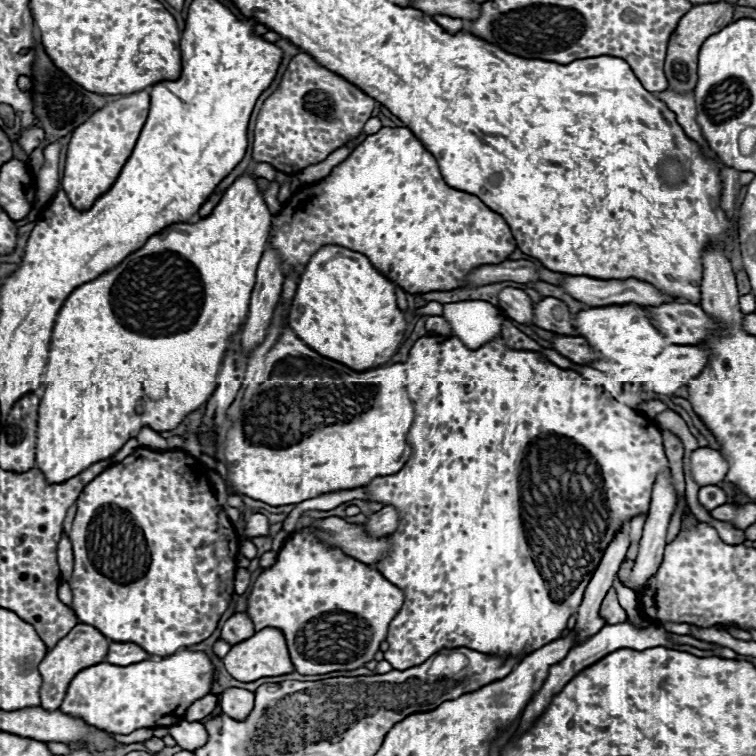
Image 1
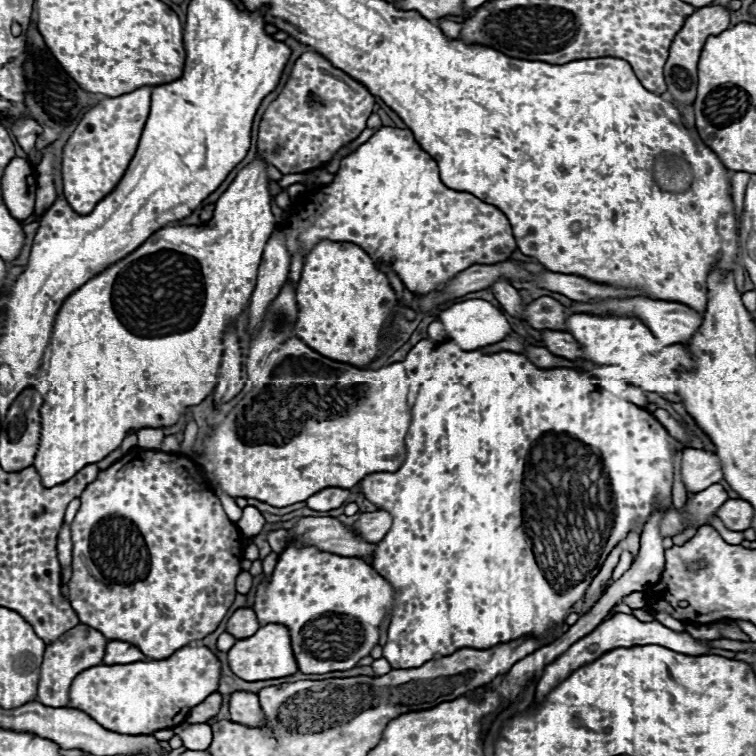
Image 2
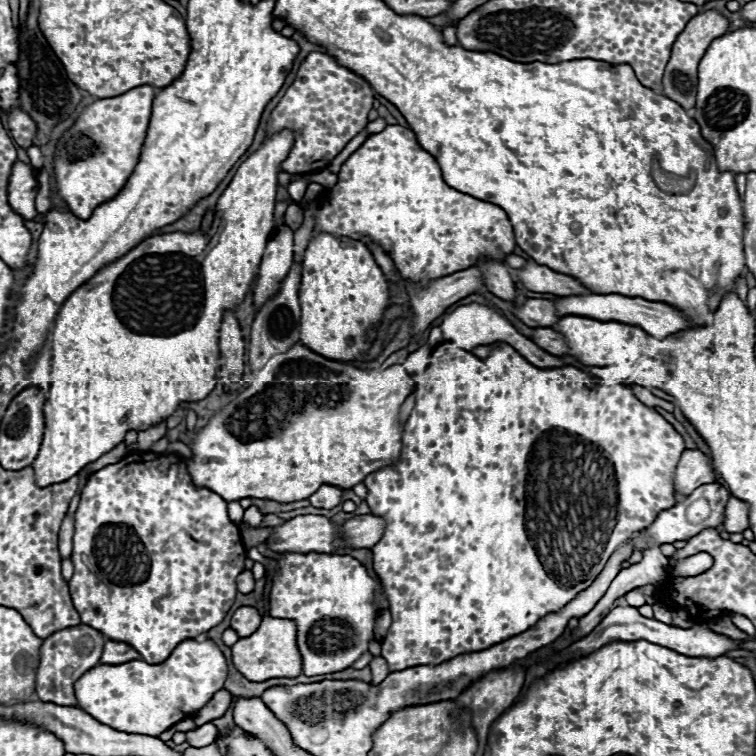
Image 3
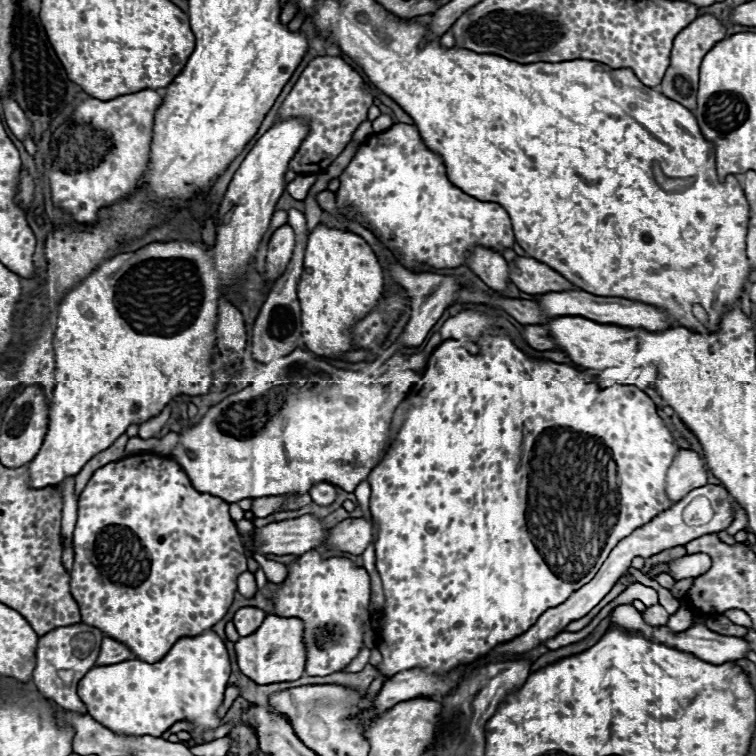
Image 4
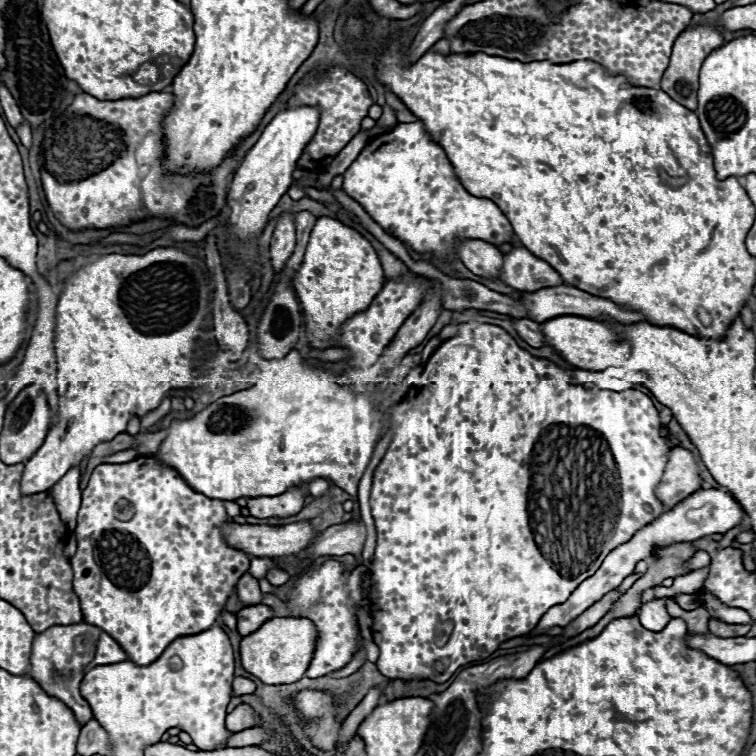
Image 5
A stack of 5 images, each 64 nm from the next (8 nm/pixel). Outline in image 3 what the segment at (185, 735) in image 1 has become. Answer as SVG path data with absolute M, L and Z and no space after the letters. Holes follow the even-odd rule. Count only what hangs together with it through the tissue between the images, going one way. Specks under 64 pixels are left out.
M212 722L202 724L202 726L198 726L196 730L186 732L186 740L188 740L188 744L194 746L194 748L208 746L208 744L212 744L216 738L218 738L218 728L216 728Z

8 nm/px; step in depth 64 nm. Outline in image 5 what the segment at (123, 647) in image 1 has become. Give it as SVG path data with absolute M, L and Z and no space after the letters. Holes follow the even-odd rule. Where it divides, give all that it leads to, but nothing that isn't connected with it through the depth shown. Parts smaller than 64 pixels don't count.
M102 632L100 640L98 640L96 656L86 668L90 670L90 668L96 668L96 666L104 666L104 664L116 664L116 662L124 662L126 658L128 658L126 652L106 632Z

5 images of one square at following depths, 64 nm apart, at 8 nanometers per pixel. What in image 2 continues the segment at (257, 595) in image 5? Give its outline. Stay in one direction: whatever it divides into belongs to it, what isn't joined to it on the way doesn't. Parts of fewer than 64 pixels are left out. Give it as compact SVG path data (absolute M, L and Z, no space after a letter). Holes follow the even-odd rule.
M242 570L236 578L236 590L240 594L248 594L250 588L252 588L252 574L246 572L246 570Z

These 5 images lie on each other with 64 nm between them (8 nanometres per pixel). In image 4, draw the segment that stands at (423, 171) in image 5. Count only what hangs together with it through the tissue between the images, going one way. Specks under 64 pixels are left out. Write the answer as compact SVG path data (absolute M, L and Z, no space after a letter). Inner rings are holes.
M394 124L380 134L372 134L358 148L348 168L342 172L340 182L342 184L336 192L336 202L340 212L344 212L346 216L358 222L362 220L368 222L376 230L378 238L388 248L398 252L396 258L408 270L422 272L432 268L456 268L466 264L466 254L474 246L488 246L494 248L496 252L502 252L504 248L512 248L514 244L514 232L506 210L496 202L476 200L466 192L462 192L460 188L456 188L446 176L446 166L442 156L432 152L424 144L414 124ZM346 204L354 206L362 218L346 212Z

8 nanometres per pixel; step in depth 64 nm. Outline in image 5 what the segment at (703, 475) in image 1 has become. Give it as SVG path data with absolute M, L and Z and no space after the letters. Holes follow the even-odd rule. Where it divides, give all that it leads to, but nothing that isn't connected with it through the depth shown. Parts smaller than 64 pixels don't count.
M672 448L668 454L668 464L660 484L656 486L656 496L666 508L674 508L680 500L688 498L702 484L698 464L694 456L684 448Z

